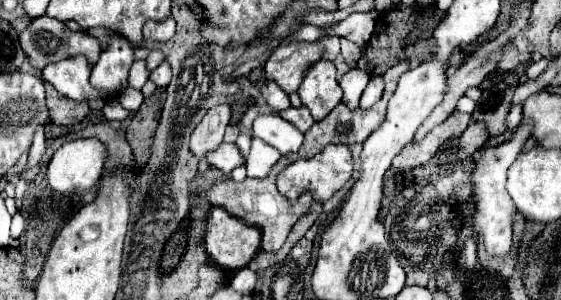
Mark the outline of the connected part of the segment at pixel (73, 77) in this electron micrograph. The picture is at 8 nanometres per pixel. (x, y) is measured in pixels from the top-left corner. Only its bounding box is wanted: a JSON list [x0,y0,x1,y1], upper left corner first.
[42,58,100,102]

